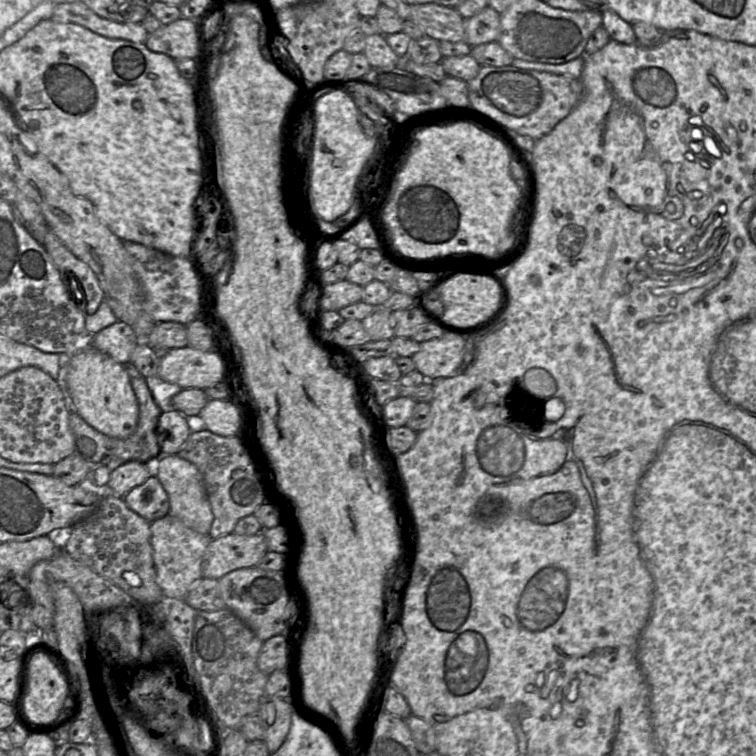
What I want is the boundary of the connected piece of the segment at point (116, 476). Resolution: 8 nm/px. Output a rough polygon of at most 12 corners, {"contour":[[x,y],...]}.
{"contour":[[127,461],[106,490],[123,497],[149,477],[149,465]]}

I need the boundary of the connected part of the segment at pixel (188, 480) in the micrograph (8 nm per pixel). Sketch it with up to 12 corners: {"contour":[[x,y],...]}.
{"contour":[[163,455],[169,514],[201,534],[214,515],[199,469]]}

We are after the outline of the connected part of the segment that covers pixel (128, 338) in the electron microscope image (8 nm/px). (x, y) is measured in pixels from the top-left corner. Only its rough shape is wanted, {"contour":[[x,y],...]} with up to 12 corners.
{"contour":[[117,321],[93,335],[91,346],[121,364],[142,340]]}

